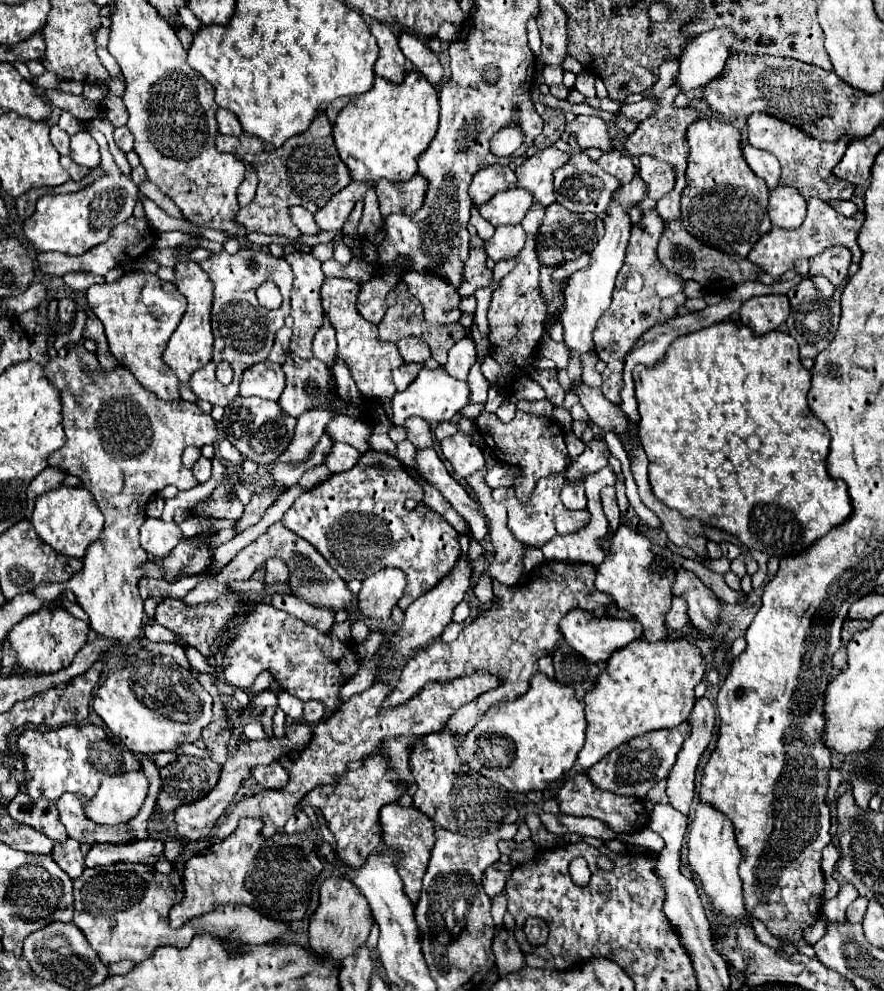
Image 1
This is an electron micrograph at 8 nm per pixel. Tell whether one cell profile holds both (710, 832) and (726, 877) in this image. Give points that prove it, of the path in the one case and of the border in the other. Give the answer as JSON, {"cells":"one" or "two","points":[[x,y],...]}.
{"cells":"one","points":[[727,876]]}

